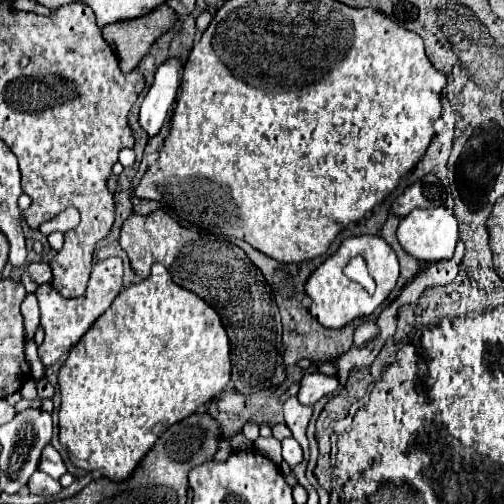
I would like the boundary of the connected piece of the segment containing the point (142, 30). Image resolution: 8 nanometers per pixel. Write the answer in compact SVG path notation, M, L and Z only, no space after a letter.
M161 4L143 18L113 22L103 28L103 38L115 48L119 56L119 66L127 74L137 68L141 58L149 52L151 44L167 30L177 24L175 10Z

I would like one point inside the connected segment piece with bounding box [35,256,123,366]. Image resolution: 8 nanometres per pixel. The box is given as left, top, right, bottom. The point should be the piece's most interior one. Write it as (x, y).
(64, 321)

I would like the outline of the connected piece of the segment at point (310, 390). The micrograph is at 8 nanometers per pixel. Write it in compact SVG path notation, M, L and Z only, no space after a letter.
M311 372L311 374L303 376L297 398L299 398L301 404L313 406L319 398L333 394L337 390L337 386L339 386L339 380L335 376L325 376L325 374L319 374L319 372Z

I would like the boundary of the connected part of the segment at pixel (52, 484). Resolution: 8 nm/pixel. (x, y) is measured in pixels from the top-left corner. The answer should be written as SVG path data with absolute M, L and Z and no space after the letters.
M35 470L31 480L27 482L27 488L31 494L41 494L41 496L53 496L61 490L61 484L57 480L53 480L51 476L43 474L41 470Z

